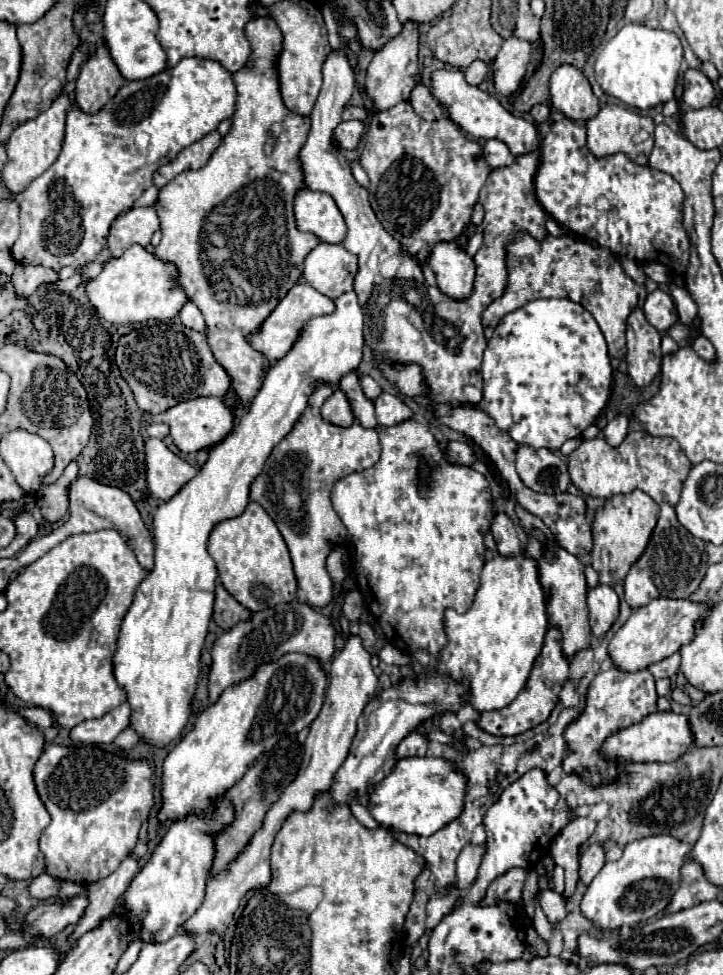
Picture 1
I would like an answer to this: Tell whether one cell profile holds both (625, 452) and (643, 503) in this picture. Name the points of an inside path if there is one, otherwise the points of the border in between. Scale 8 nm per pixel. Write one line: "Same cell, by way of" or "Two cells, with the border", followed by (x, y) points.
Two cells, with the border (602, 501), (639, 489), (649, 494), (655, 502), (659, 503)

